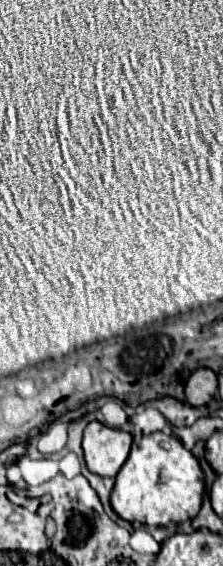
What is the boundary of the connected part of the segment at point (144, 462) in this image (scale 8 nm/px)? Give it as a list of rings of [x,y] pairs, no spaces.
[[[153,432],[133,442],[131,454],[115,478],[111,506],[127,522],[139,522],[149,528],[167,526],[169,522],[181,524],[195,518],[205,493],[204,474],[197,458],[179,438]]]

